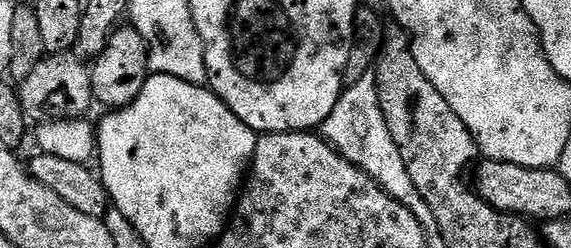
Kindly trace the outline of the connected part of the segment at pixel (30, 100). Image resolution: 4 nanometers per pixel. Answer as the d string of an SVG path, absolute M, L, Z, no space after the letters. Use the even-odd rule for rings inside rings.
M55 52L46 55L27 80L19 86L22 108L30 121L42 120L48 126L58 120L79 120L86 115L89 107L94 107L93 73L90 65L80 55L73 52Z

